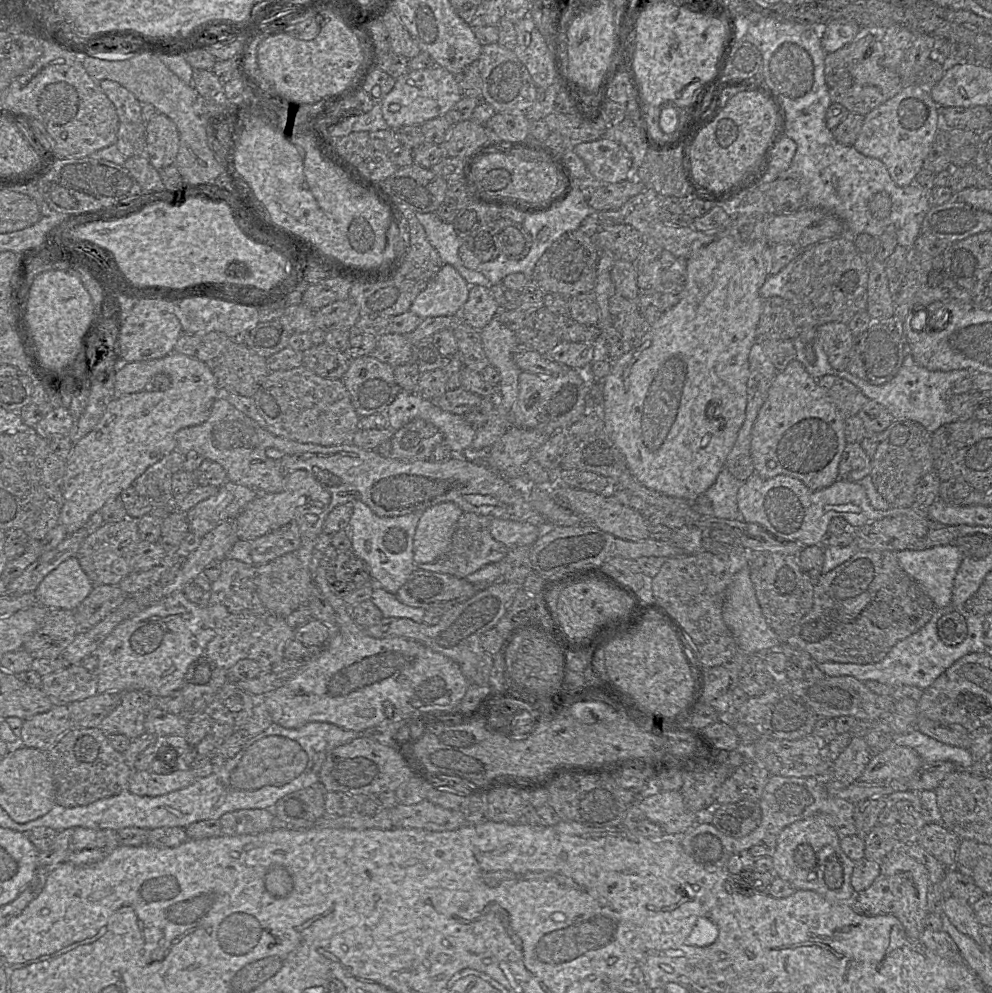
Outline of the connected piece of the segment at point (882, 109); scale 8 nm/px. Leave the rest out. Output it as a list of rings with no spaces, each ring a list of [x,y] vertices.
[[[919,83],[906,84],[898,94],[864,116],[853,147],[865,156],[880,160],[893,182],[905,187],[915,182],[938,132],[943,129],[940,106],[931,98],[928,89]]]

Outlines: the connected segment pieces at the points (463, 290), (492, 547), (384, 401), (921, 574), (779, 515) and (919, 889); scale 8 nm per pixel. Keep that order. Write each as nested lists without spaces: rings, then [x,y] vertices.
[[[449,264],[438,273],[413,301],[410,312],[420,318],[459,315],[469,295],[470,285]]]
[[[463,512],[458,519],[448,551],[434,562],[416,564],[416,570],[426,570],[450,574],[457,578],[465,578],[485,565],[504,559],[508,553],[508,548],[491,535],[490,523],[492,518],[473,512]]]
[[[372,355],[350,359],[341,380],[359,417],[385,414],[400,392],[394,378],[394,367]]]
[[[953,545],[896,552],[903,570],[929,595],[936,608],[952,603],[954,580],[965,552]]]
[[[753,473],[740,487],[737,503],[742,521],[759,524],[774,536],[799,542],[803,546],[824,546],[829,524],[835,517],[844,518],[850,528],[858,529],[885,517],[926,516],[926,511],[918,506],[877,510],[871,506],[860,482],[841,478],[827,488],[813,491],[800,480],[790,476],[778,475],[763,479]]]
[[[901,846],[888,853],[880,864],[880,873],[874,882],[867,889],[855,894],[852,900],[854,908],[867,916],[891,914],[901,922],[911,939],[920,940],[926,929],[925,919],[928,914],[928,870],[909,856]]]

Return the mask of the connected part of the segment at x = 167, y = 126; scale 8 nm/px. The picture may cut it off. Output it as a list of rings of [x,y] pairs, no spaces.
[[[158,112],[147,122],[145,155],[156,170],[159,171],[175,163],[179,140],[175,123],[165,114]]]

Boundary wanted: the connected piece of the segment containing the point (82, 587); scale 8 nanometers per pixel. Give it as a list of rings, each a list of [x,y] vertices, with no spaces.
[[[71,557],[46,575],[33,593],[37,605],[74,611],[93,586],[76,557]]]

